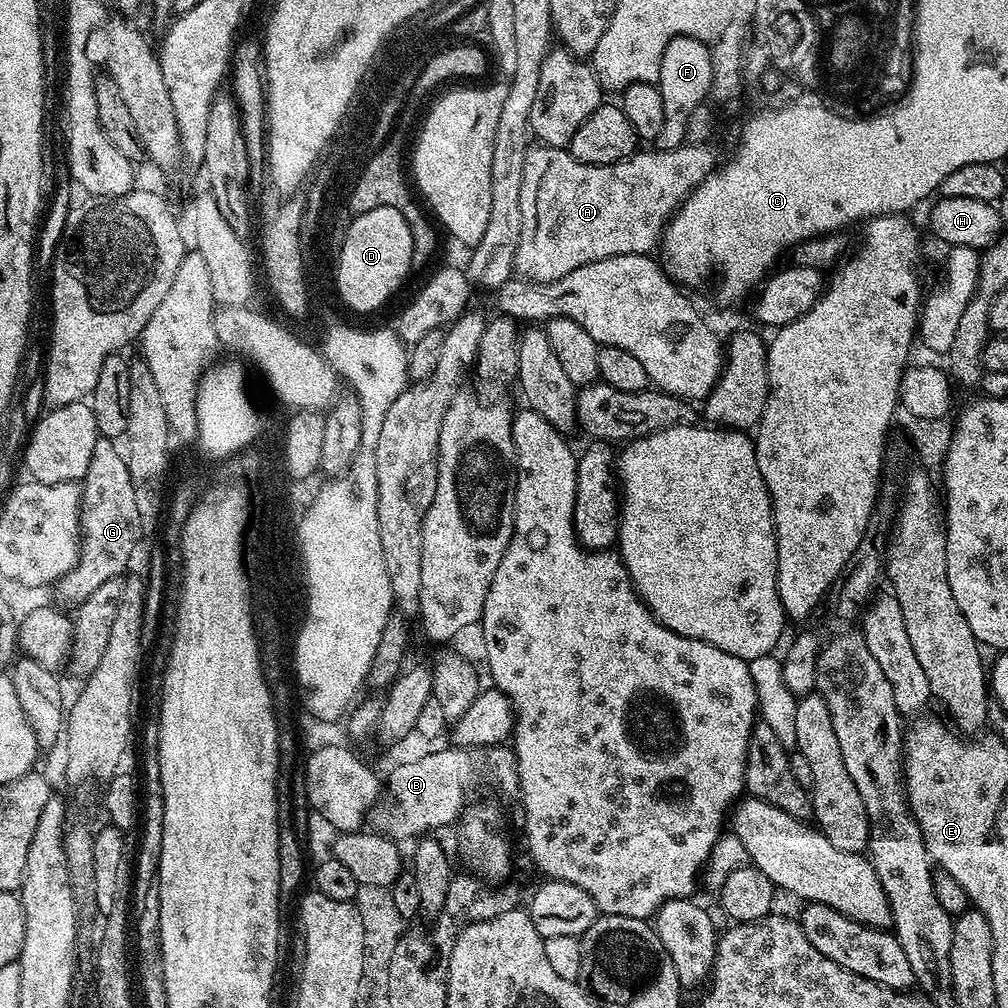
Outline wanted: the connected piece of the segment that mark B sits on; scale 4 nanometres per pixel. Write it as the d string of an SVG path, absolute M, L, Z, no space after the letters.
M447 746L413 760L404 760L386 776L386 795L375 804L370 813L370 824L375 831L391 840L405 842L411 836L428 834L431 828L444 828L459 821L480 776L496 784L500 792L515 793L520 787L516 754L508 746L477 746L462 748Z

